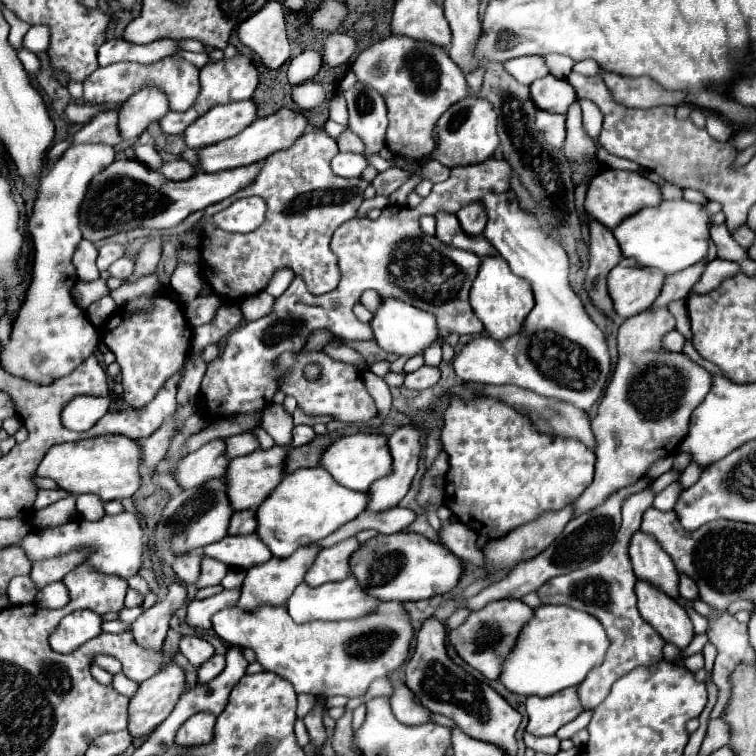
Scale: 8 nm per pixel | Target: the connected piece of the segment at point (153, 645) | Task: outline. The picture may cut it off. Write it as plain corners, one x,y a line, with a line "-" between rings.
170,584
166,588
164,600
156,602
132,624
130,632
132,632
134,640
138,642
138,646
158,652
166,638
168,622
170,622
172,614
184,604
184,600
186,600
186,588
182,584

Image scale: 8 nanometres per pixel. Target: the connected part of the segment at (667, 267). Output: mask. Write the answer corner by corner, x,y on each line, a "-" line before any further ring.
680,198
680,200
664,200
656,208
642,208
636,214
622,220
622,224
618,224
612,232
620,244
624,258
634,258
638,262
638,266
642,266
642,268
656,268
664,274
676,274
708,254
708,236
710,236
708,234
708,230
710,230
708,220
710,220
710,214
704,212
702,204
694,204
694,202

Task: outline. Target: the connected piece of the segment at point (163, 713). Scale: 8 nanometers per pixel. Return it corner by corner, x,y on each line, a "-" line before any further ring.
176,662
144,680
128,706
128,730
132,736
144,736
162,724
184,692
186,672

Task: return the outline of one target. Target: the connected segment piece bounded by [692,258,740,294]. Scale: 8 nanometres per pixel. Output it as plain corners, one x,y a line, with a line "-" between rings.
714,258
714,260
708,264
706,274
700,278
700,282
698,282
692,290
698,292
698,294
706,294
706,292
710,292
714,286
718,286
722,278
730,278
730,276
734,276
734,274
738,274
738,272
740,272
740,266
738,266
738,264
734,264
734,262
730,262
730,260

